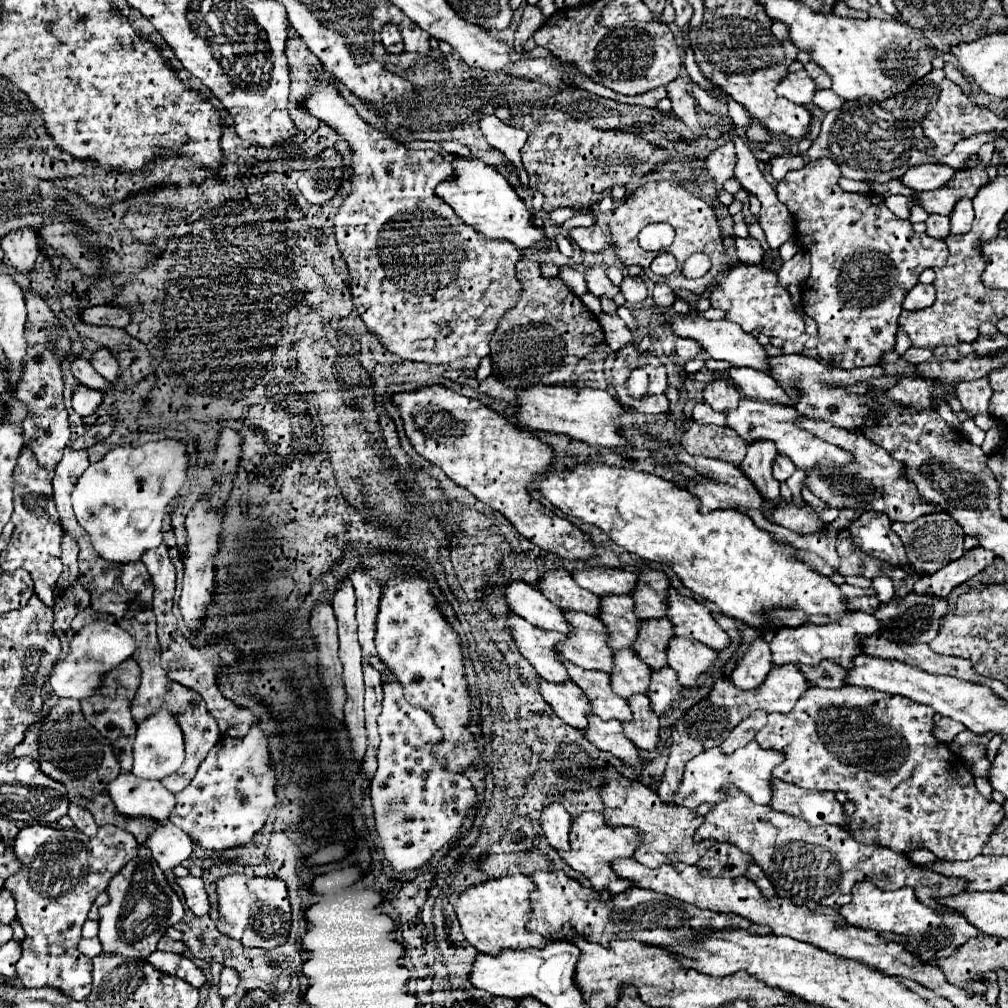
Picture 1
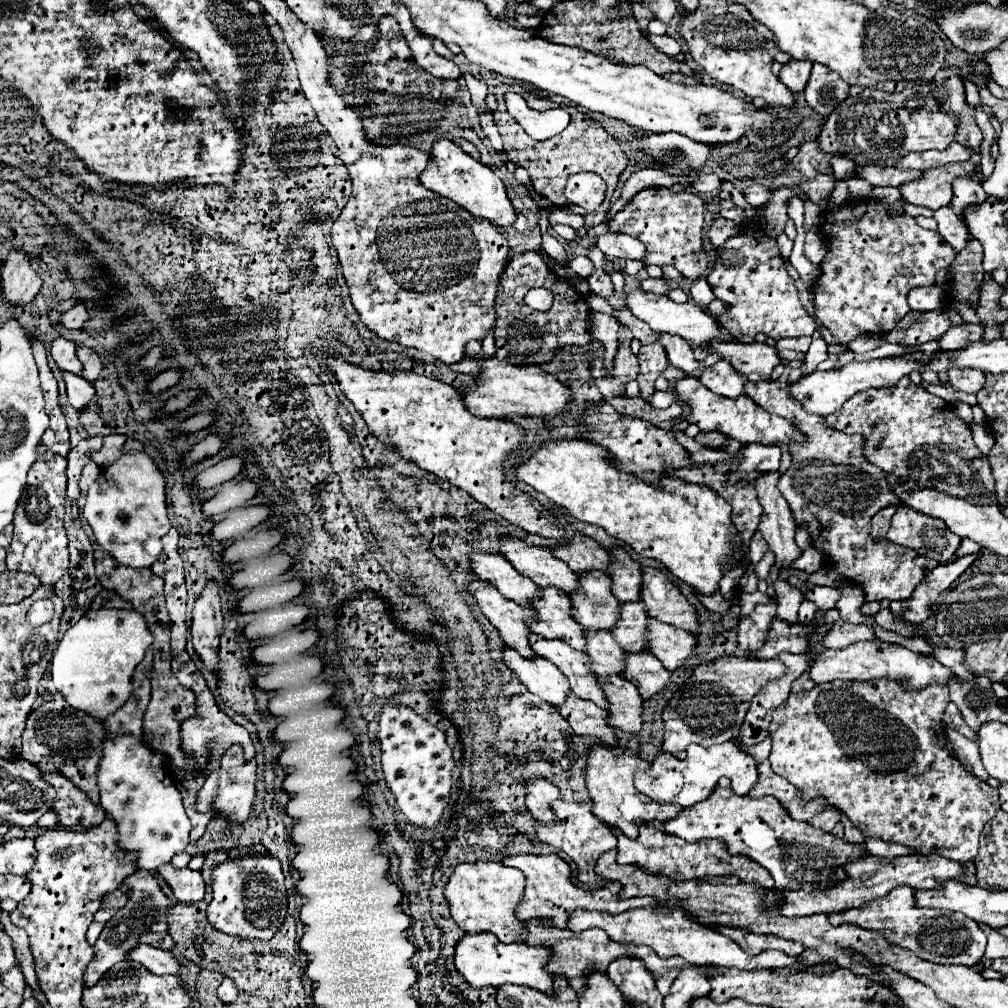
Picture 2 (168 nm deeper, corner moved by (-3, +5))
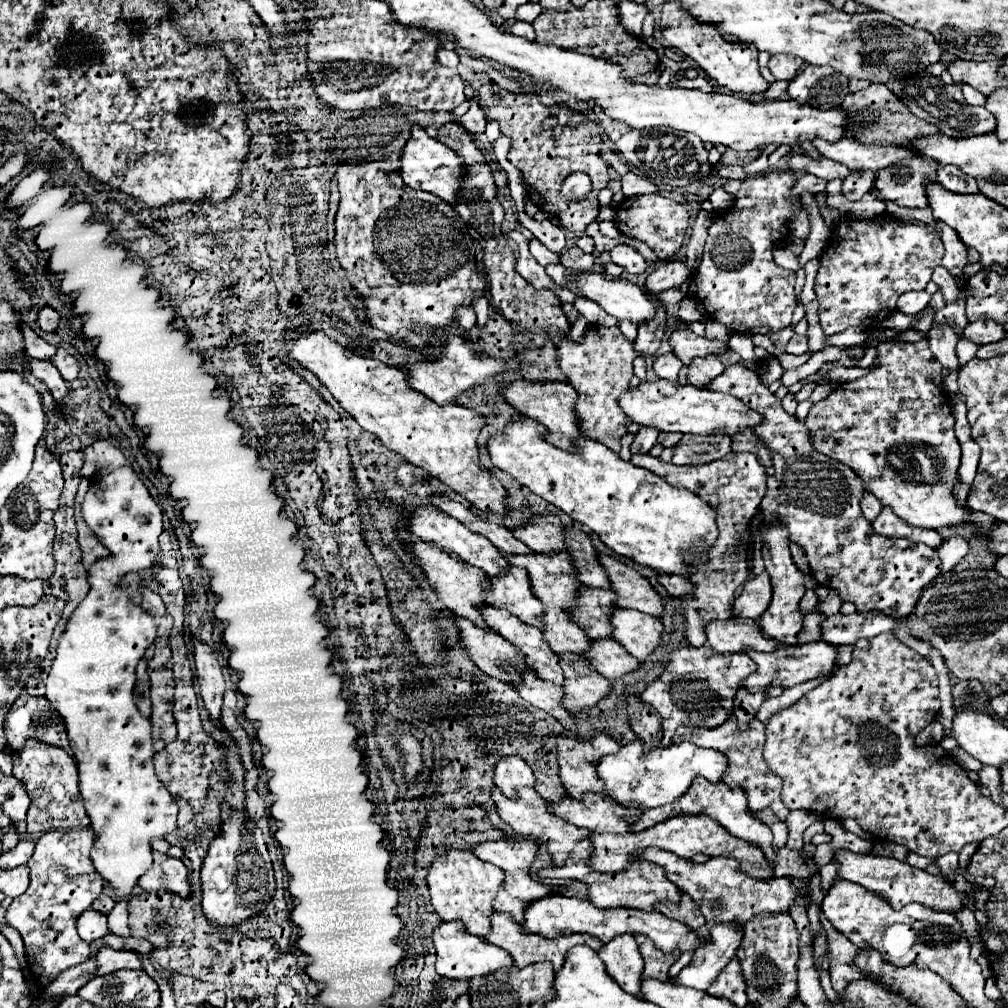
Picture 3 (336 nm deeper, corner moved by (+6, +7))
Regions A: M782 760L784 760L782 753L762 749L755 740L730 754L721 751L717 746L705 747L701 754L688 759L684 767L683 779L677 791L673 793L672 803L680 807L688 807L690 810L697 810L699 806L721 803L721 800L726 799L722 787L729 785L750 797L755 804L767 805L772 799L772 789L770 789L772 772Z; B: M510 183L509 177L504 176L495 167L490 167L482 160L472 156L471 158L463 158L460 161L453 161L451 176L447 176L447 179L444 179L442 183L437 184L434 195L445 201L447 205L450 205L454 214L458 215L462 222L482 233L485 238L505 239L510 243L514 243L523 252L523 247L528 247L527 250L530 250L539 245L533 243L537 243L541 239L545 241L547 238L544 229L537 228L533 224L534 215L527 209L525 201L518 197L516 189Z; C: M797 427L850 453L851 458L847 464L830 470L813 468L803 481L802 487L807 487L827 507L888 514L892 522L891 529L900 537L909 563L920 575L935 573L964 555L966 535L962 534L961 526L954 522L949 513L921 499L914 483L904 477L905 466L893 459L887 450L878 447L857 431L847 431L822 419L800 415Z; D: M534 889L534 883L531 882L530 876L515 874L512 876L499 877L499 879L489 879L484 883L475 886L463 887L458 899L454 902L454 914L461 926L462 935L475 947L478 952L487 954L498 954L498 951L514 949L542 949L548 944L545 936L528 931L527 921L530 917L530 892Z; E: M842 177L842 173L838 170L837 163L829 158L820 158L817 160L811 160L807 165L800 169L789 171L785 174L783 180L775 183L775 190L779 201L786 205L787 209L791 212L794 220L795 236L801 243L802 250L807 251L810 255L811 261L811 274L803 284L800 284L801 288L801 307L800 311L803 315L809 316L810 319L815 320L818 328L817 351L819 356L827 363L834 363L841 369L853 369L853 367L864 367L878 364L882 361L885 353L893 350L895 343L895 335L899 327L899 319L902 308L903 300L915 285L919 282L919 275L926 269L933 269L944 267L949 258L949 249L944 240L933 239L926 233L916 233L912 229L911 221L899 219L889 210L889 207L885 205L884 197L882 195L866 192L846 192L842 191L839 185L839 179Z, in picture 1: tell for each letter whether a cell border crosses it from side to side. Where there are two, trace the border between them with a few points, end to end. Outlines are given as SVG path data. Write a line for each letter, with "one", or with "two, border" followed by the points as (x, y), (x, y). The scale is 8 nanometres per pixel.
A: one
B: one
C: two, border (939, 510), (922, 514), (909, 521), (892, 522)
D: one
E: one

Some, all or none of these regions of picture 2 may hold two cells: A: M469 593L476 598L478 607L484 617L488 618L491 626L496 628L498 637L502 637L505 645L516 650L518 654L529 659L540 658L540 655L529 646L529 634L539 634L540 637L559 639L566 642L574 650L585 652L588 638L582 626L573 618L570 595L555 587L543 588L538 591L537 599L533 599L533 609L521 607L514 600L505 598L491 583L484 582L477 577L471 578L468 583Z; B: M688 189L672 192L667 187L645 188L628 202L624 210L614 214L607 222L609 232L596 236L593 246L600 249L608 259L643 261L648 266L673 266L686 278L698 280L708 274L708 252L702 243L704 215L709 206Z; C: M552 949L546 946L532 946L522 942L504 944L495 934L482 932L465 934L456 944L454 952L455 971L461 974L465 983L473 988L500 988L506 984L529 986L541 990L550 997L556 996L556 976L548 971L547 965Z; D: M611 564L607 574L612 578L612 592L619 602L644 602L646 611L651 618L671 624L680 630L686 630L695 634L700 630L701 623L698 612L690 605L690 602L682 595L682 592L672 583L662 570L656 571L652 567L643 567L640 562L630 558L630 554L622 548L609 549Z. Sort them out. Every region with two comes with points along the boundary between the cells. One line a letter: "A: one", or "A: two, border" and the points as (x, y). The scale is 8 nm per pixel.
A: two, border (533, 609), (536, 617), (530, 618), (526, 622), (531, 632)
B: two, border (609, 232), (623, 232), (634, 235), (645, 248), (643, 260)
C: one
D: two, border (643, 567), (640, 587), (641, 599)

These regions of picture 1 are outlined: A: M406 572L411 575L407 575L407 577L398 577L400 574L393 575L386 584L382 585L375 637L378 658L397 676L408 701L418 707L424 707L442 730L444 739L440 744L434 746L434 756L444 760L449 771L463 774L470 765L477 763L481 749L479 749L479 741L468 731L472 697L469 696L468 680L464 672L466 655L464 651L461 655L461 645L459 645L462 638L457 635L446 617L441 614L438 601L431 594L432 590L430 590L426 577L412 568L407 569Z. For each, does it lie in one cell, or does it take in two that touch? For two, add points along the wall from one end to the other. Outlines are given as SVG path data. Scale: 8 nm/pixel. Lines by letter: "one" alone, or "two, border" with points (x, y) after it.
A: one

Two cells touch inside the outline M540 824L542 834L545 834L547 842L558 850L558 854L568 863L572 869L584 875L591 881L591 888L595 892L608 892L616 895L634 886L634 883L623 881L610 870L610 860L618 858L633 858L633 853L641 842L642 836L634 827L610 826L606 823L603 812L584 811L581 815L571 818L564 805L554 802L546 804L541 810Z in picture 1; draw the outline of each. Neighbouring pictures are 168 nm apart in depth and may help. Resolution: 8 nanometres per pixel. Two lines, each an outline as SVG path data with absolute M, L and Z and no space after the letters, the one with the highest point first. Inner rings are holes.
M554 802L546 804L541 810L540 824L542 834L555 850L569 850L569 833L572 825L571 814L564 805Z
M584 811L581 815L572 818L572 825L569 833L569 850L558 850L558 854L568 863L572 869L584 875L591 881L591 888L595 892L608 892L616 895L634 886L634 883L623 881L614 875L610 870L610 860L618 858L633 858L633 853L641 842L642 836L634 827L610 826L606 823L603 812Z

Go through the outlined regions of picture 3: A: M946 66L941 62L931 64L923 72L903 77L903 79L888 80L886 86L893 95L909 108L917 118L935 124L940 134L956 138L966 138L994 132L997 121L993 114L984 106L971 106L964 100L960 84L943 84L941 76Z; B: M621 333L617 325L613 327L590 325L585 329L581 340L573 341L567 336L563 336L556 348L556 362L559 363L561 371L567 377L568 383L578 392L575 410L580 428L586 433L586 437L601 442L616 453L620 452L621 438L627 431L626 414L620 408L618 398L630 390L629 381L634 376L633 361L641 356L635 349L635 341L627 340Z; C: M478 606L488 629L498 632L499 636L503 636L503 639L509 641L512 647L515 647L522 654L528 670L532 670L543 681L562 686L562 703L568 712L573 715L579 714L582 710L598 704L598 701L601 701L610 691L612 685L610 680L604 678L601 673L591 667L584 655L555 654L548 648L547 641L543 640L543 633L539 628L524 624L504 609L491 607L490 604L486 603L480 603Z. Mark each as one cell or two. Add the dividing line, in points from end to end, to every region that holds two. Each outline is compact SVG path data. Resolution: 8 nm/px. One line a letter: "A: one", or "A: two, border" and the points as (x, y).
A: one
B: one
C: two, border (558, 655), (558, 663), (563, 675), (562, 685)

